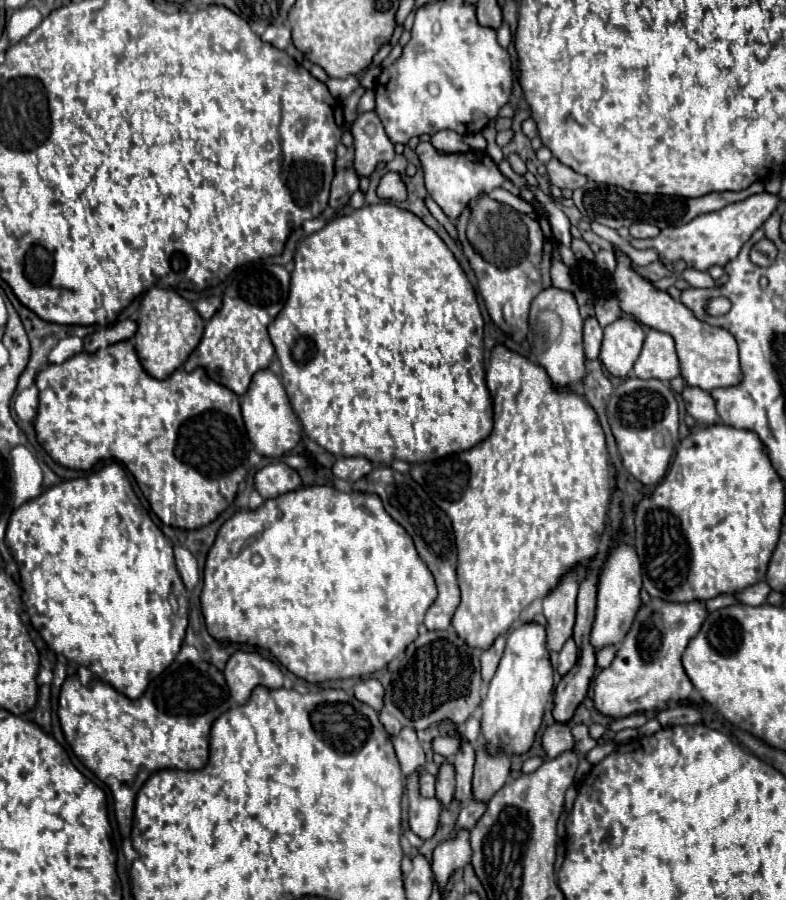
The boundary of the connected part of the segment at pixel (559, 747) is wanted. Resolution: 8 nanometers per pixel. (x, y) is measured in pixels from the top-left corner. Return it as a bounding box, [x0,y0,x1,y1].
[542,724,576,758]

